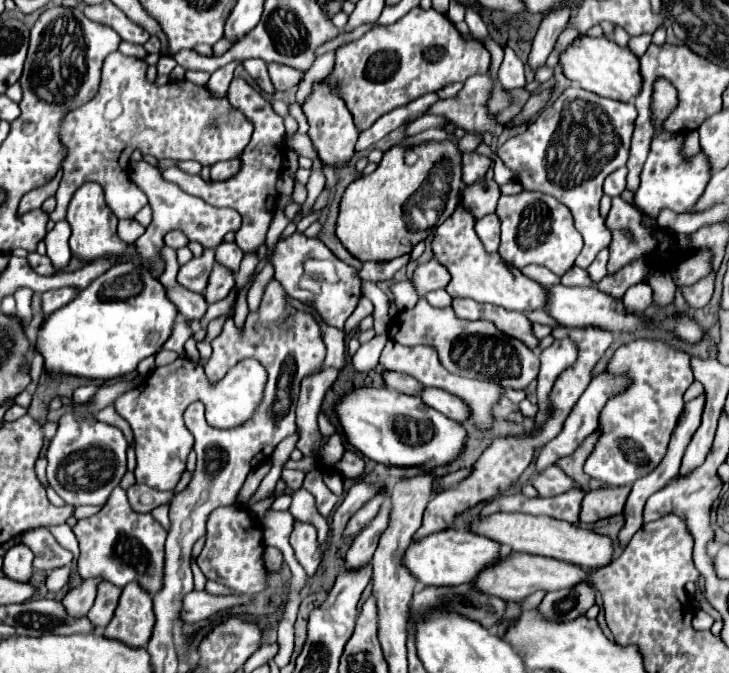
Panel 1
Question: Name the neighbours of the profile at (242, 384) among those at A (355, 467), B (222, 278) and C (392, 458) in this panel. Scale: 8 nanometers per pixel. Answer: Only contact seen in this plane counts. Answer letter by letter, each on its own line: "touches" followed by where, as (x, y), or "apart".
A: apart
B: apart
C: apart

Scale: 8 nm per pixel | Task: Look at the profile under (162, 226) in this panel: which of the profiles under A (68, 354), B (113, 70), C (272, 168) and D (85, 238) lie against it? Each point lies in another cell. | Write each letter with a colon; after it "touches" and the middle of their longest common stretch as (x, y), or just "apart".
A: touches (150, 273)
B: touches (137, 184)
C: touches (203, 199)
D: touches (137, 249)

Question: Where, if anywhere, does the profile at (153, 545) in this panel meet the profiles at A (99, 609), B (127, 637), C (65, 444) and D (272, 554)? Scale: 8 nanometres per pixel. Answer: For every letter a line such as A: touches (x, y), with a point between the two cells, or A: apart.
A: touches (114, 584)
B: touches (140, 584)
C: touches (109, 496)
D: apart

